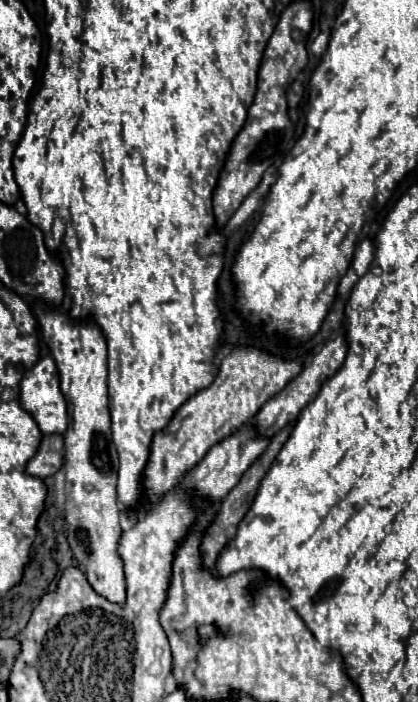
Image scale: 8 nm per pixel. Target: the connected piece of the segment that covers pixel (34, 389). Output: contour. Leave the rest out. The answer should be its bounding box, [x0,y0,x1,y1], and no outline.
[21,357,67,433]

